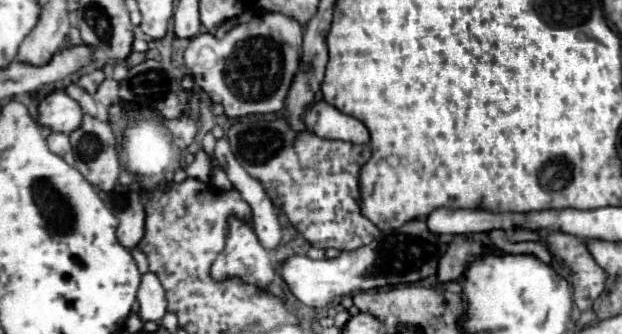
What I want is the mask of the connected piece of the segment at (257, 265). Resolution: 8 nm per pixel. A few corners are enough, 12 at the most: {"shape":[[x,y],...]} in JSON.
{"shape":[[228,218],[212,276],[266,288],[276,272],[248,226]]}

